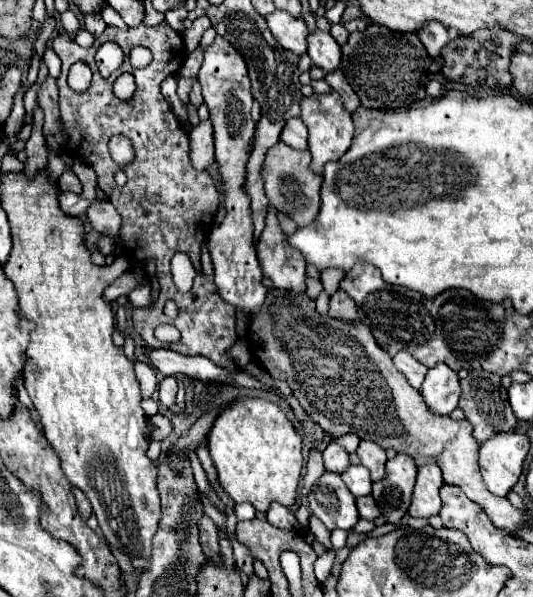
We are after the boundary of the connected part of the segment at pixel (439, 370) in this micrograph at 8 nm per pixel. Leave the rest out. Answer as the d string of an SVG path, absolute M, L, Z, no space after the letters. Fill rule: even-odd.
M437 363L433 369L429 369L421 387L421 395L433 413L449 415L461 397L457 373L445 363Z

